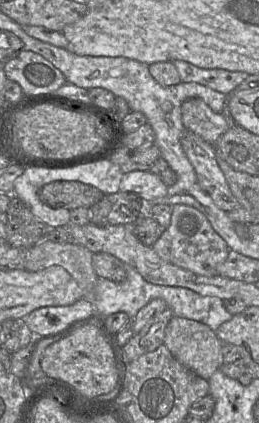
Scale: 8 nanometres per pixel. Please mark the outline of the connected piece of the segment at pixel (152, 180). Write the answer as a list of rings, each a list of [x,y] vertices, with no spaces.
[[[131,171],[124,173],[120,191],[137,194],[142,200],[153,200],[166,195],[166,186],[159,177],[150,171]]]

